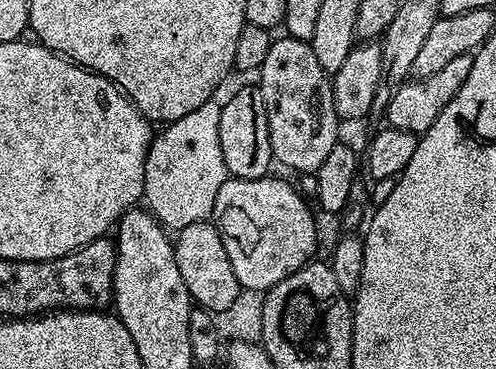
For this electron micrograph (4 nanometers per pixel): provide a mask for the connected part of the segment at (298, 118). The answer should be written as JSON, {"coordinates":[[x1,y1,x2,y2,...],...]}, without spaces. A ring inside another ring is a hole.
{"coordinates":[[280,35,272,40,269,55,265,55,265,63,257,70,258,77,257,87,265,99,272,158,295,169,296,174,314,173,340,140,341,122,333,107,332,74,317,63,311,44]]}

